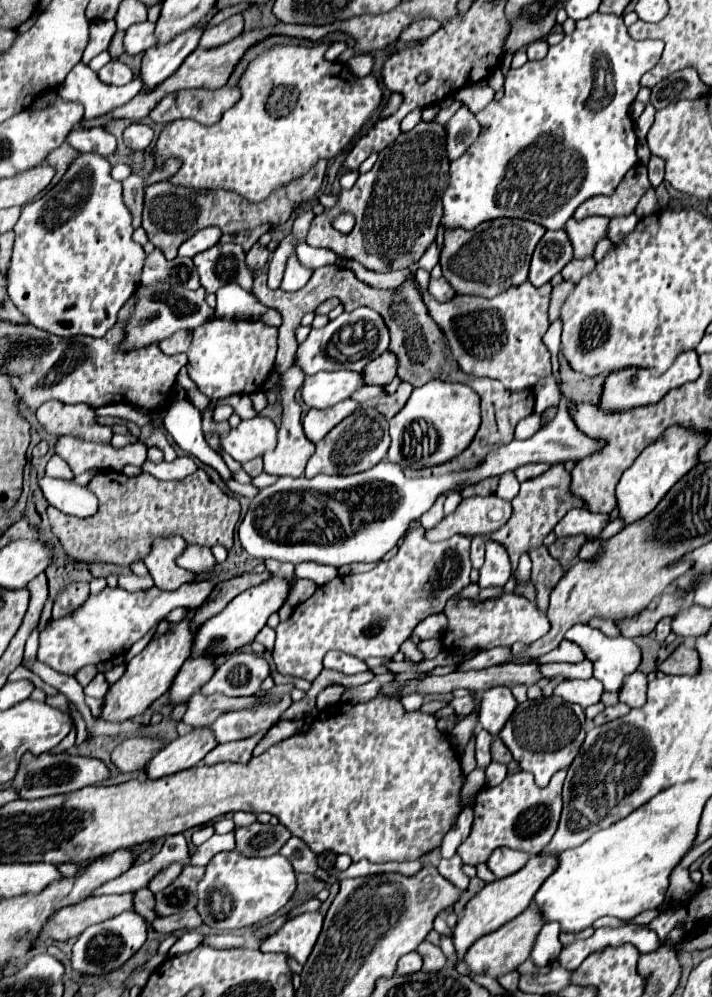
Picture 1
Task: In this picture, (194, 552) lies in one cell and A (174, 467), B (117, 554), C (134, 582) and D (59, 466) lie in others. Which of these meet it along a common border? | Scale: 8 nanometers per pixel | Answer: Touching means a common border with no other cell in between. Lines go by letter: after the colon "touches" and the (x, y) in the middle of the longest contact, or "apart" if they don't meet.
A: apart
B: touches (199, 545)
C: apart
D: apart

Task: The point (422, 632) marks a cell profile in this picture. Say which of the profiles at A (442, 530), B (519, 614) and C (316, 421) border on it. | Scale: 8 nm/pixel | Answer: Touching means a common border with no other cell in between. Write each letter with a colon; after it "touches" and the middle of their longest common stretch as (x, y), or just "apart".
A: apart
B: touches (445, 624)
C: apart

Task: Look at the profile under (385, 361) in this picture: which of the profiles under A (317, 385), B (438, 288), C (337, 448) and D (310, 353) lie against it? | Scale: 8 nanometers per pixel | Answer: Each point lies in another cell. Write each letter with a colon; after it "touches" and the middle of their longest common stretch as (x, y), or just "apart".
A: touches (362, 378)
B: apart
C: apart
D: touches (372, 359)

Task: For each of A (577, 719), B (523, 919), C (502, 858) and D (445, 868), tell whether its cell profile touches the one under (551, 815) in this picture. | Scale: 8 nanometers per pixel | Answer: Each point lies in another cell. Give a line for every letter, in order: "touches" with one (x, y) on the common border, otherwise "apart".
A: touches (535, 780)
B: apart
C: touches (510, 848)
D: touches (460, 857)

